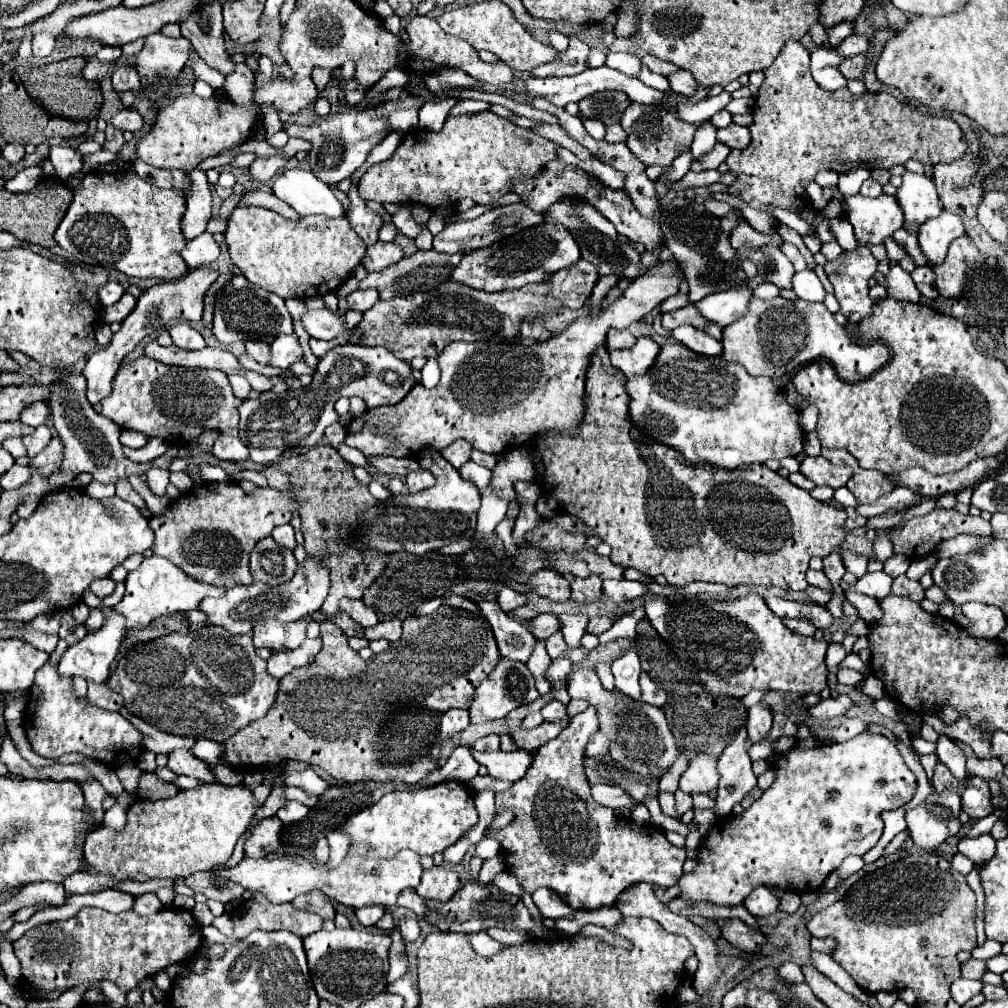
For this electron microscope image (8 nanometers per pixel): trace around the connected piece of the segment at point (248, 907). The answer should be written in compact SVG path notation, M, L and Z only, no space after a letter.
M253 894L247 902L239 904L231 912L235 924L235 936L245 938L253 930L291 930L297 936L309 936L323 928L323 920L317 914L295 910L293 904L271 904L261 894Z

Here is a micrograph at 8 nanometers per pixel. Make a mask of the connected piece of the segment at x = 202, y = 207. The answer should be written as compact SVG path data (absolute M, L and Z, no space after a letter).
M193 170L189 172L189 178L193 188L187 194L187 212L181 222L181 228L187 240L203 234L207 228L207 222L211 220L211 190L209 190L205 172Z

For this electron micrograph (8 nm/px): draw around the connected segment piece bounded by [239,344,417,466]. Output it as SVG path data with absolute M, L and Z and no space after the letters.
M363 344L335 346L319 358L317 374L309 388L285 390L283 394L261 392L257 398L245 400L239 406L239 438L249 448L251 460L267 466L291 446L315 446L329 426L329 404L333 406L337 398L359 396L365 400L367 408L397 404L409 394L413 384L417 382L411 374L411 366L395 358L387 348L371 348Z

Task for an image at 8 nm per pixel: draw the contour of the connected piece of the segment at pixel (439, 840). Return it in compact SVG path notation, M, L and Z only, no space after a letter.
M449 780L421 790L397 790L385 794L377 804L357 812L345 824L339 826L339 832L347 834L351 842L367 842L369 852L363 858L361 870L371 872L379 860L395 856L399 850L413 850L419 856L433 856L455 844L471 826L479 820L473 790L459 782Z

